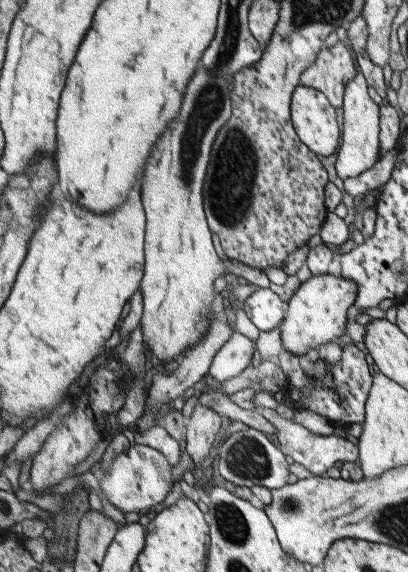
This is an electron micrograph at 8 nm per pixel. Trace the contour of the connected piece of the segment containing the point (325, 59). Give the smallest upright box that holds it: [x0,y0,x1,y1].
[299,42,356,107]

